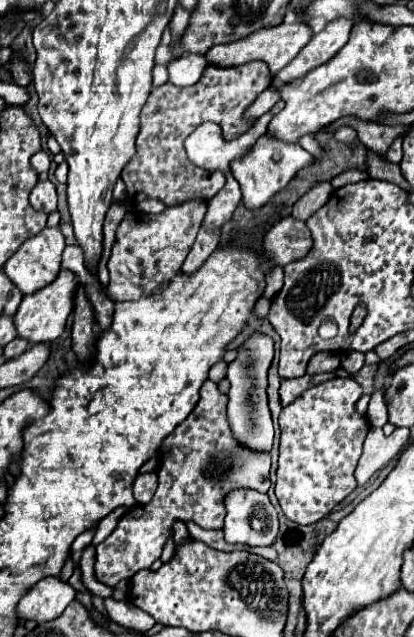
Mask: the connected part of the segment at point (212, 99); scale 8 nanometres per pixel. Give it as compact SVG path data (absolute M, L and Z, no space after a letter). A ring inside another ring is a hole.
M250 61L238 67L208 65L202 79L192 87L176 87L166 83L152 89L146 105L140 113L140 133L136 137L136 155L122 171L122 181L128 189L132 203L144 199L160 199L166 207L178 205L190 199L210 201L226 183L222 171L200 169L190 163L184 151L184 139L204 121L218 123L226 141L236 139L250 127L250 121L242 119L246 107L272 83L272 75L264 61Z

